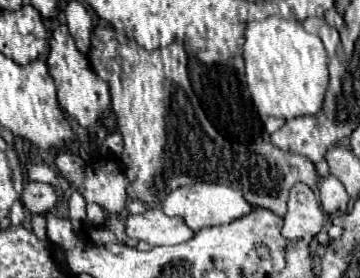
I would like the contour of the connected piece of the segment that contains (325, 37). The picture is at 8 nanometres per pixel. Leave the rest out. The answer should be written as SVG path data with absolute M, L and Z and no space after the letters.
M307 18L305 22L301 22L301 26L311 32L311 34L317 34L323 44L325 44L325 50L329 56L335 56L335 50L339 46L339 34L335 28L331 28L323 18Z

